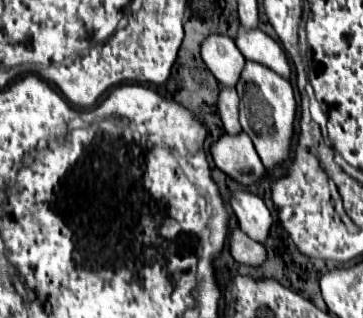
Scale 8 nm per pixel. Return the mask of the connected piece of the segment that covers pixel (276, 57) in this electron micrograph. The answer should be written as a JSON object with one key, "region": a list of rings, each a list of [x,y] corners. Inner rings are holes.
{"region":[[[239,25],[235,43],[241,49],[245,59],[263,63],[269,69],[283,75],[285,79],[289,79],[291,69],[289,69],[283,49],[269,35],[265,35],[261,29],[245,29],[243,25]]]}

